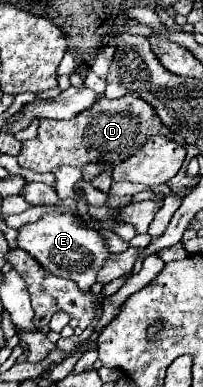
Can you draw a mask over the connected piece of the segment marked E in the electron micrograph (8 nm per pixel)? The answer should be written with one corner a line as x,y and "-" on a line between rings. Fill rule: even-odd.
49,213
35,223
23,225
19,229
17,245
27,253
31,253
31,257
35,257
47,271
51,271
57,277
75,281
83,291
89,291
91,285
97,281
99,267
103,267
109,255
105,239
101,237
99,231
79,223
73,215
59,215
59,213

